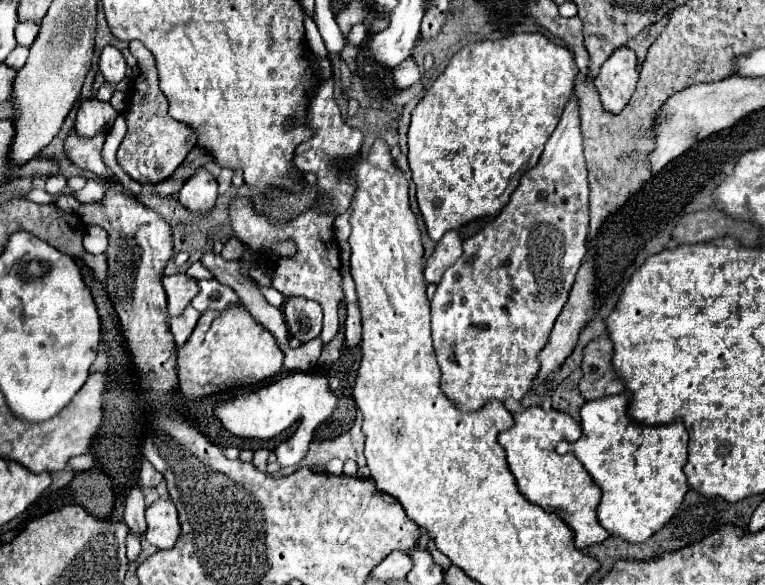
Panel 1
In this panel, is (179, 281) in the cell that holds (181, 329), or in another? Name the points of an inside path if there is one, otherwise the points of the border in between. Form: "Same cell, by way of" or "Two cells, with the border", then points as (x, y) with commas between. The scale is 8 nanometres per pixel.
Two cells, with the border (168, 319), (180, 316), (185, 311), (185, 308), (187, 308), (188, 305), (190, 305)

